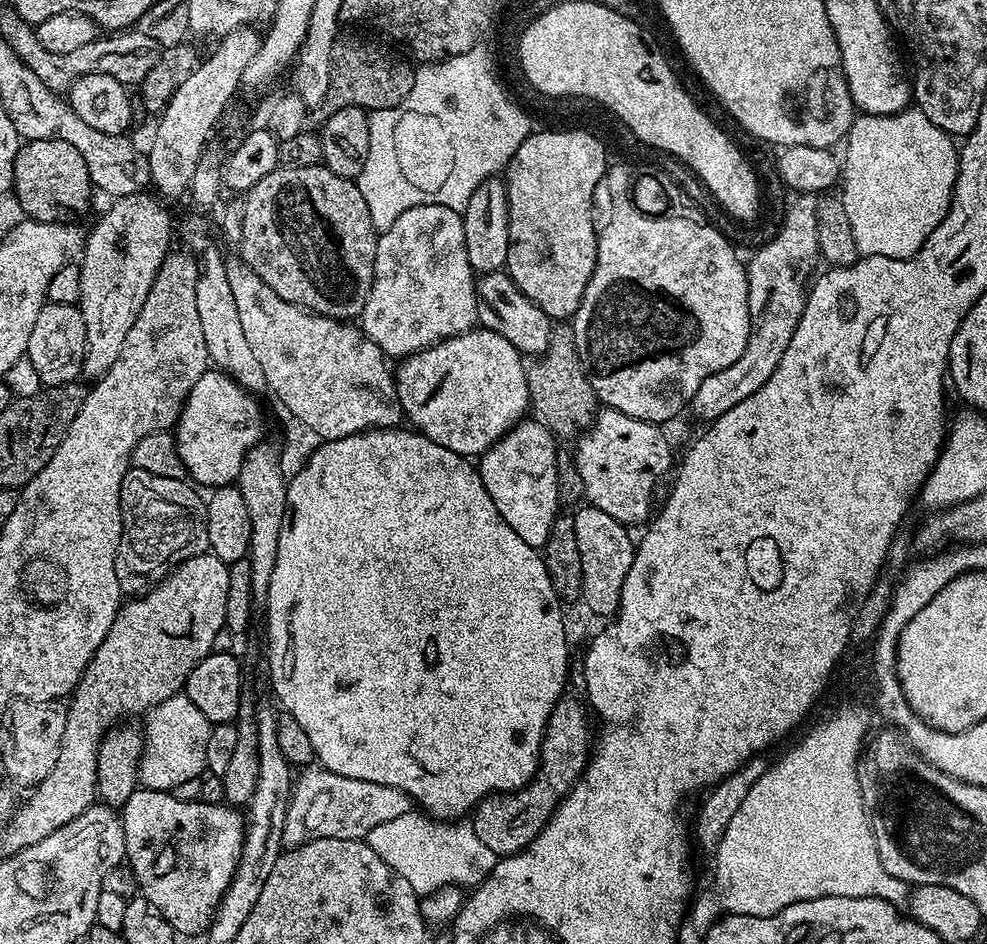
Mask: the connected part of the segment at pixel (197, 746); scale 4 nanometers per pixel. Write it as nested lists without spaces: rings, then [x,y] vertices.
[[[177,694],[149,708],[146,719],[148,721],[142,724],[144,753],[140,755],[139,783],[156,792],[167,792],[176,790],[179,784],[195,781],[205,771],[206,738],[210,738],[212,729],[206,714],[202,714],[188,696]]]

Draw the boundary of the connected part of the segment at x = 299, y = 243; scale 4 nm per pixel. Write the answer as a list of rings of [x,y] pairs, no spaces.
[[[323,163],[311,164],[310,166],[281,166],[274,169],[266,178],[262,178],[255,186],[243,197],[244,208],[242,207],[242,234],[238,245],[239,255],[245,264],[282,298],[291,304],[297,304],[300,308],[306,308],[310,312],[315,312],[317,316],[328,316],[331,320],[351,321],[359,317],[366,306],[366,298],[370,294],[370,286],[374,278],[374,262],[376,261],[376,242],[378,233],[376,227],[370,222],[370,210],[366,206],[366,198],[362,198],[362,190],[355,179],[347,176],[334,174]]]

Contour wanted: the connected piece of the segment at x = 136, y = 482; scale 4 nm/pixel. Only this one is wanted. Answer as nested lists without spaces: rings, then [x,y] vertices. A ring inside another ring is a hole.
[[[129,467],[122,478],[120,491],[124,529],[116,555],[116,573],[121,593],[143,594],[156,587],[157,578],[163,577],[173,566],[209,551],[206,500],[195,490],[184,480],[162,478],[158,474],[146,474],[146,470]]]

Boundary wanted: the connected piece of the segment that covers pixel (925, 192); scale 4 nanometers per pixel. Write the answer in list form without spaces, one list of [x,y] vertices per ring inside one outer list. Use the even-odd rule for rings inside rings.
[[[909,106],[903,112],[896,112],[892,116],[857,115],[852,121],[847,136],[842,141],[843,148],[842,189],[844,188],[844,192],[842,191],[842,199],[844,201],[844,209],[846,210],[846,218],[850,218],[850,230],[854,234],[857,253],[861,257],[885,256],[895,260],[909,260],[924,245],[926,238],[936,229],[938,222],[942,222],[944,215],[948,213],[948,206],[952,201],[952,190],[956,185],[956,172],[960,169],[957,141],[938,126],[934,126],[934,122],[930,122],[930,118],[926,118],[926,114],[922,114],[919,108]]]

